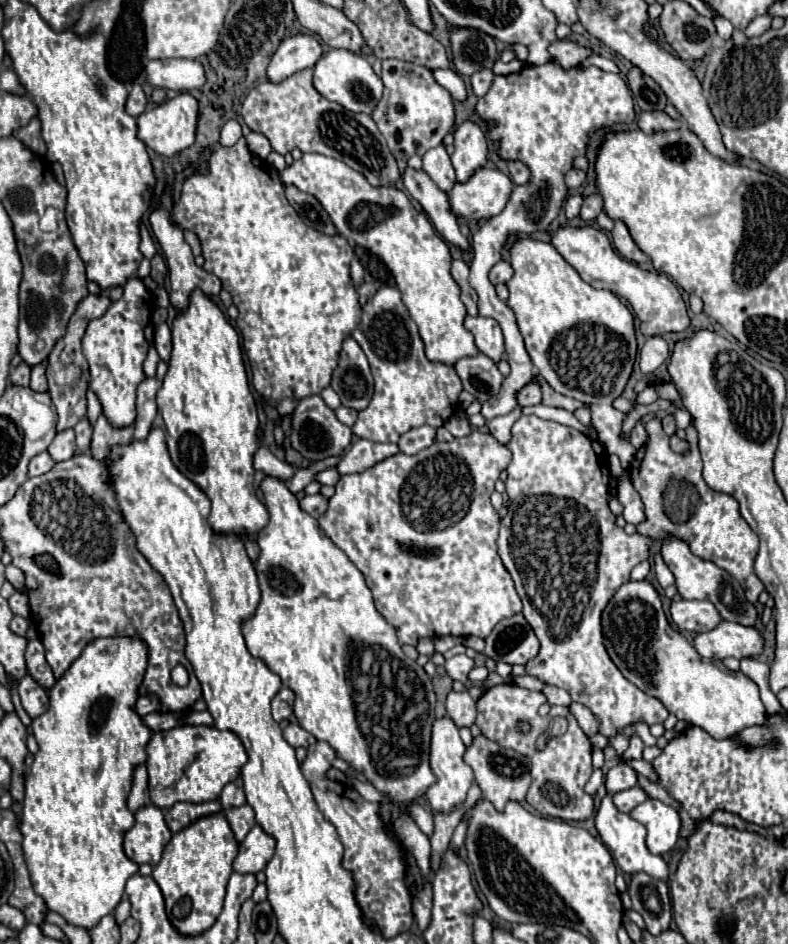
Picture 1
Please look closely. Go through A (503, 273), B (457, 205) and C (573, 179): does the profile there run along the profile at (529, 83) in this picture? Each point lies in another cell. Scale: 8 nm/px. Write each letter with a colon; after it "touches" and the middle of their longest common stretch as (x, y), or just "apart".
A: touches (489, 272)
B: touches (504, 207)
C: touches (564, 177)

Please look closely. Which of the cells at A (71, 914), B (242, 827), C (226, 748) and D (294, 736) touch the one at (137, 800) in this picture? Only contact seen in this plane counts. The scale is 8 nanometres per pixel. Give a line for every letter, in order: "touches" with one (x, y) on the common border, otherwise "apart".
A: touches (130, 788)
B: apart
C: touches (147, 782)
D: apart

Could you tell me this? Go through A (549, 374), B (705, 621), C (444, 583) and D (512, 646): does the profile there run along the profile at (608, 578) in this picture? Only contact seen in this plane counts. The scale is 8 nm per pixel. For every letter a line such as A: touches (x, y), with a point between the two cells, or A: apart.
A: touches (603, 446)
B: apart
C: touches (509, 575)
D: touches (535, 635)

